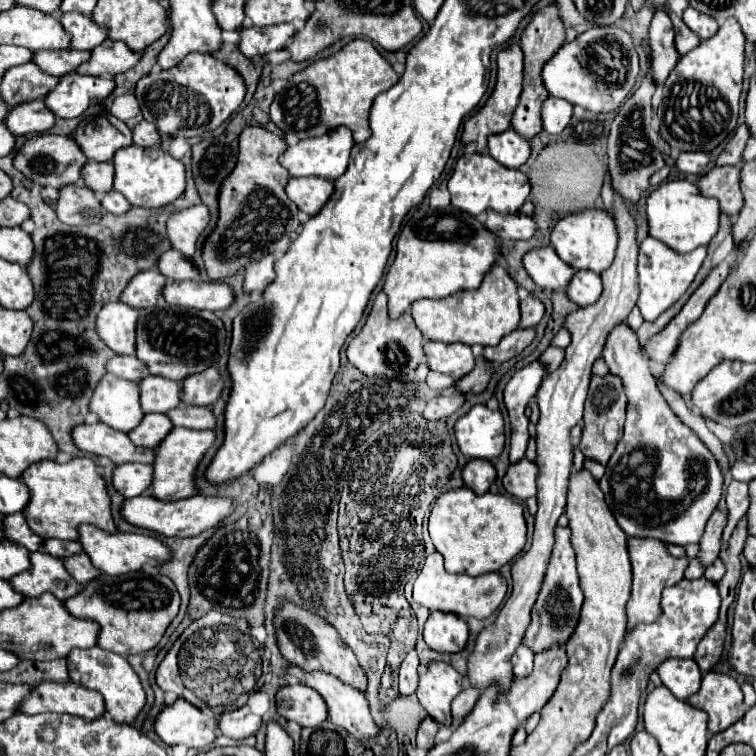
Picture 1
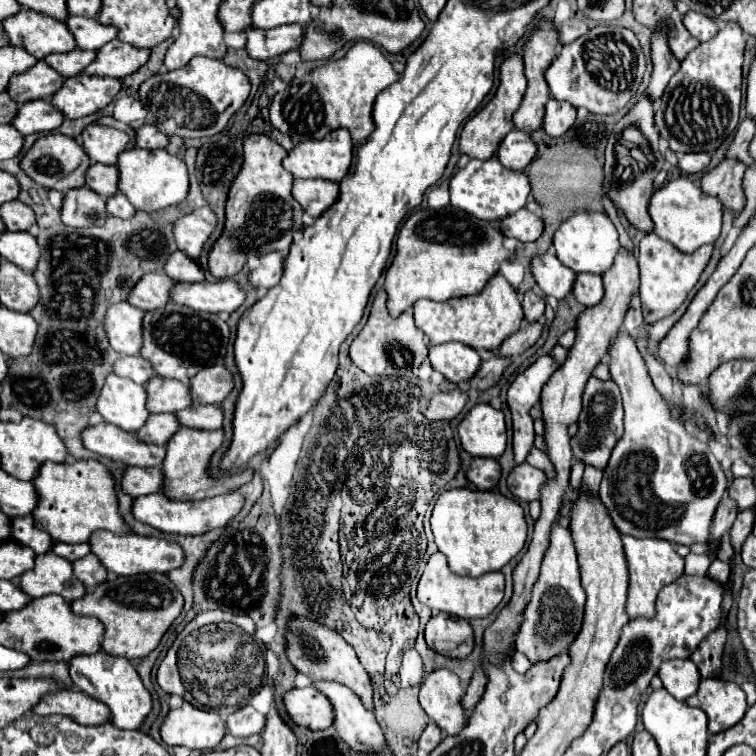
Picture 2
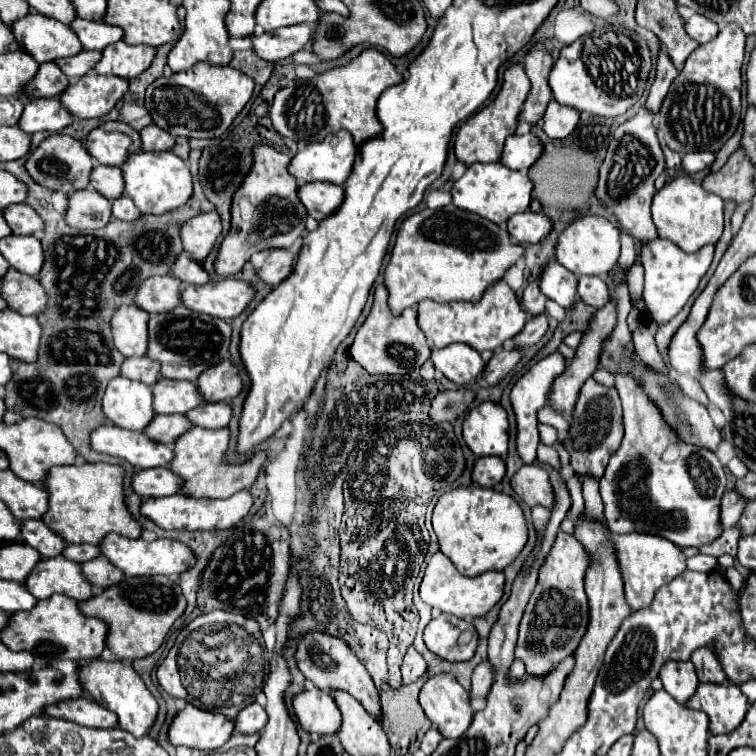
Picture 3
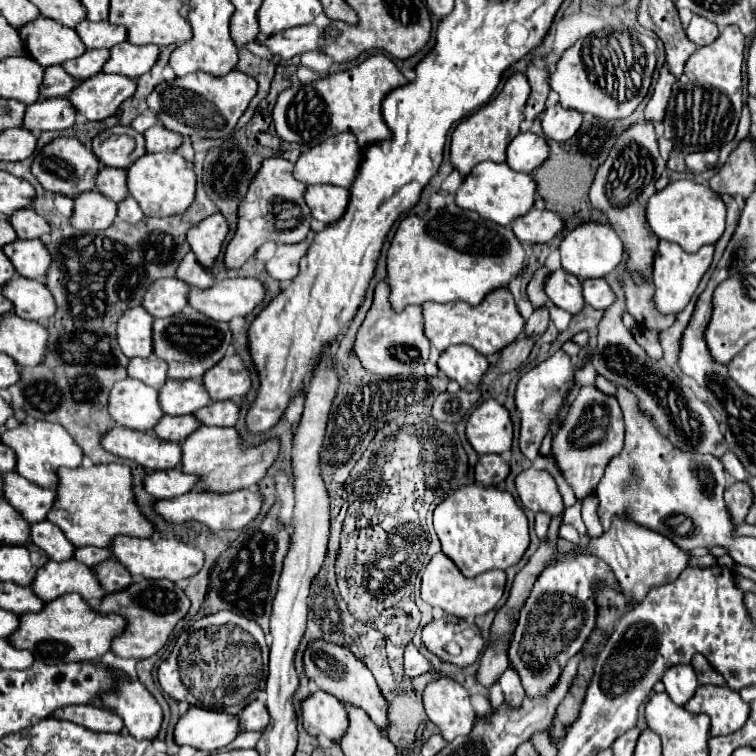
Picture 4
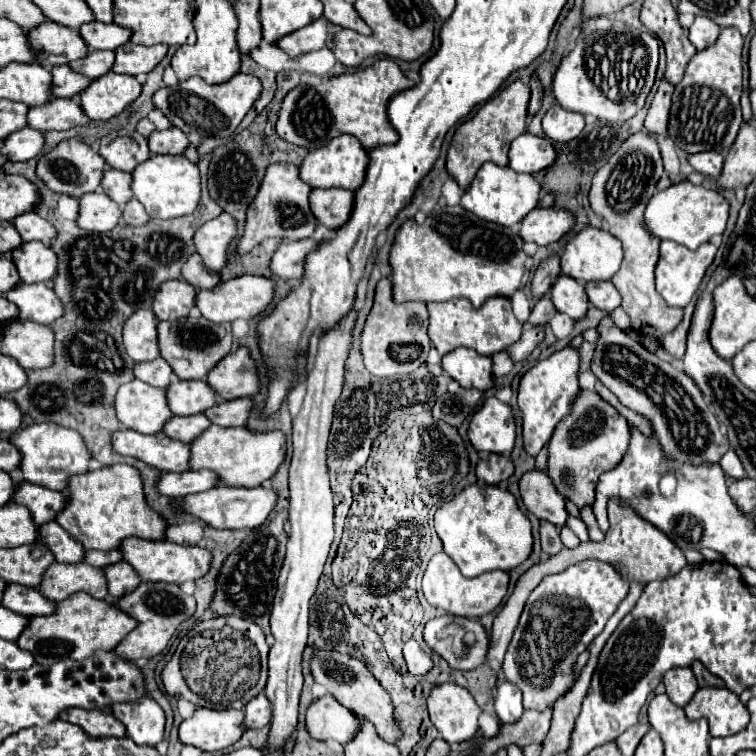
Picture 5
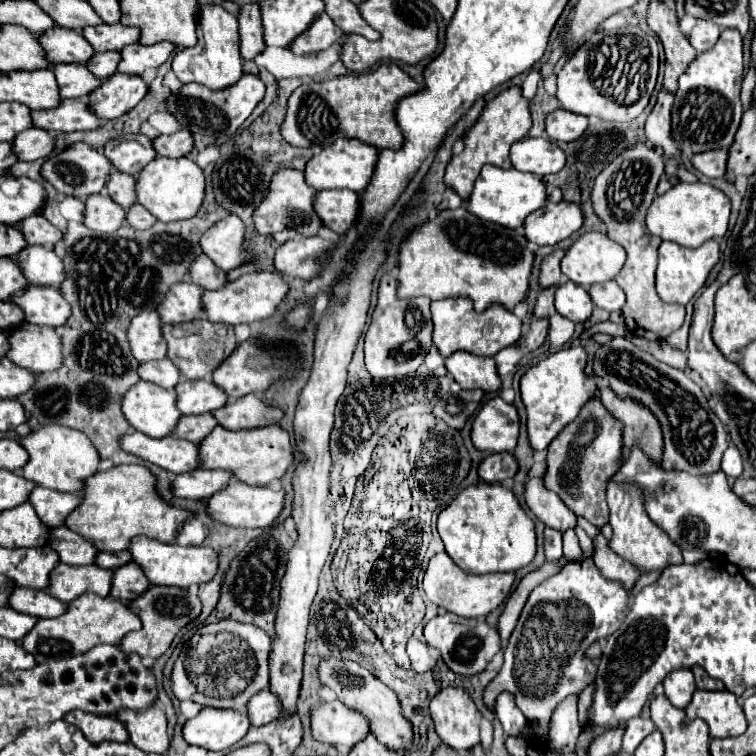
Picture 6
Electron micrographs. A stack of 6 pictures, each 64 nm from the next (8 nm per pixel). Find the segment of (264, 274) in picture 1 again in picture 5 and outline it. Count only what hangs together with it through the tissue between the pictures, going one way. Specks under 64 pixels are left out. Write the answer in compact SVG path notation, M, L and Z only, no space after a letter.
M306 238L296 242L282 242L272 256L272 274L284 280L302 280L304 276L304 260L306 256L318 248L318 240Z

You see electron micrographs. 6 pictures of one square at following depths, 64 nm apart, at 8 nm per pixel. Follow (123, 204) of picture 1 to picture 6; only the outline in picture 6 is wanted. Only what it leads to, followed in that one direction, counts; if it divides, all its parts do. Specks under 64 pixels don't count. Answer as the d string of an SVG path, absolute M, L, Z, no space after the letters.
M134 204L128 214L126 214L126 222L132 226L132 228L138 228L138 230L146 230L146 228L152 228L152 224L156 224L158 220L142 206L142 204Z

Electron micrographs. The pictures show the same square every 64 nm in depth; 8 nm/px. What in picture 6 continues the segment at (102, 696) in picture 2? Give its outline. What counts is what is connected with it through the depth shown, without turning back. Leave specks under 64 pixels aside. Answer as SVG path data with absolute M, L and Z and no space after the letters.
M150 706L142 712L132 712L132 710L120 710L116 720L124 724L124 728L130 734L130 742L148 752L148 754L166 754L170 748L170 738L168 738L168 722L166 714L158 710L156 706Z

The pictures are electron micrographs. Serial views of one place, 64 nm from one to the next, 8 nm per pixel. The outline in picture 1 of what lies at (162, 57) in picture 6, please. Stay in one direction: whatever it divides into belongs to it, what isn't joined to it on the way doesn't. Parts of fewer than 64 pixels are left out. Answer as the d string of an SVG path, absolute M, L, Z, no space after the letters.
M104 40L100 46L92 50L92 58L82 64L76 72L90 76L106 76L112 78L116 74L128 72L140 60L142 52L132 52L124 42Z

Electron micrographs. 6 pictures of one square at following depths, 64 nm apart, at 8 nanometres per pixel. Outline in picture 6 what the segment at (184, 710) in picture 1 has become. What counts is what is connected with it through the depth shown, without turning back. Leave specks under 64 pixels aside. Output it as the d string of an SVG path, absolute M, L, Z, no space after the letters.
M202 708L200 714L186 722L184 740L206 750L226 750L246 736L250 728L248 712Z

